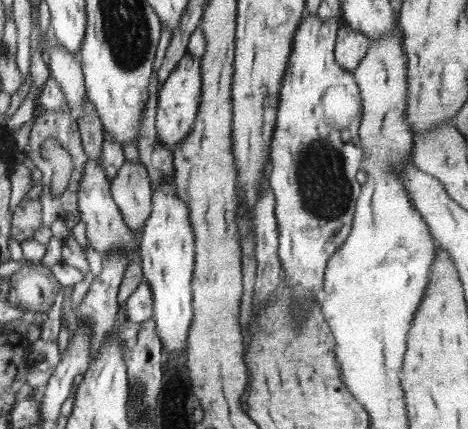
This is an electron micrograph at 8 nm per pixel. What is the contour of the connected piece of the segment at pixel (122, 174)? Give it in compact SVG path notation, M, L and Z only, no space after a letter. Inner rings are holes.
M125 159L112 180L111 196L120 208L126 225L142 233L144 223L152 213L150 177L142 161Z

